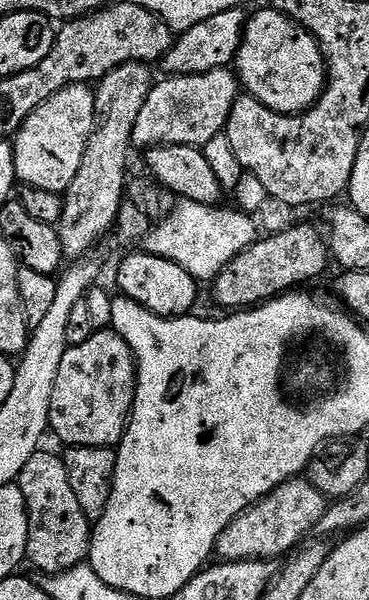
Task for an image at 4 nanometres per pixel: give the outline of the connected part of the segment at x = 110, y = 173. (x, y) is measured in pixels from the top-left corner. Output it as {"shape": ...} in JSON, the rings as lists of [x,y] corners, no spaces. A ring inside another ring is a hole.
{"shape":[[[122,64],[105,74],[103,80],[98,81],[95,93],[95,129],[89,138],[89,146],[85,146],[85,158],[81,160],[81,170],[77,170],[77,178],[67,188],[63,196],[63,217],[57,225],[64,257],[68,261],[78,262],[99,244],[99,239],[107,231],[116,227],[119,211],[123,208],[127,188],[127,155],[133,152],[131,139],[133,126],[137,126],[137,118],[145,106],[145,98],[149,98],[152,88],[155,87],[156,77],[151,77],[152,69],[146,64]]]}

